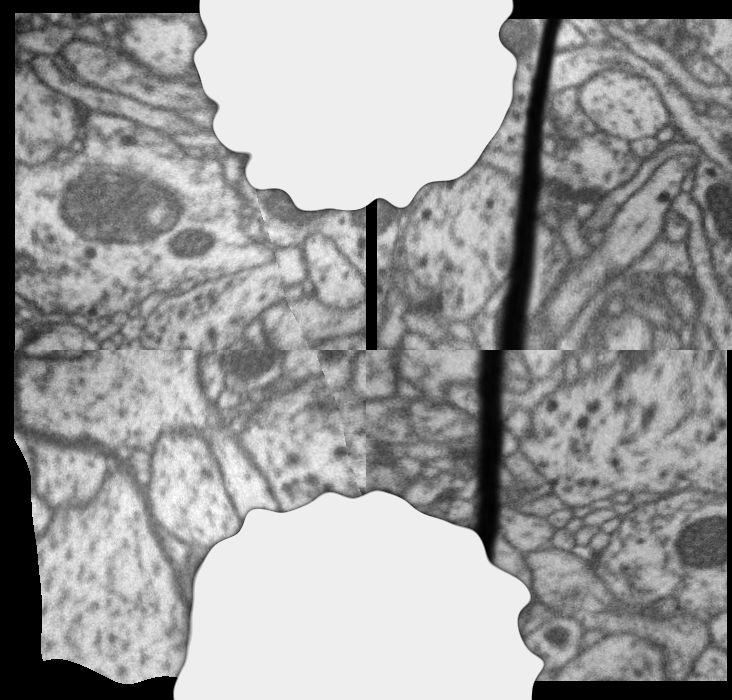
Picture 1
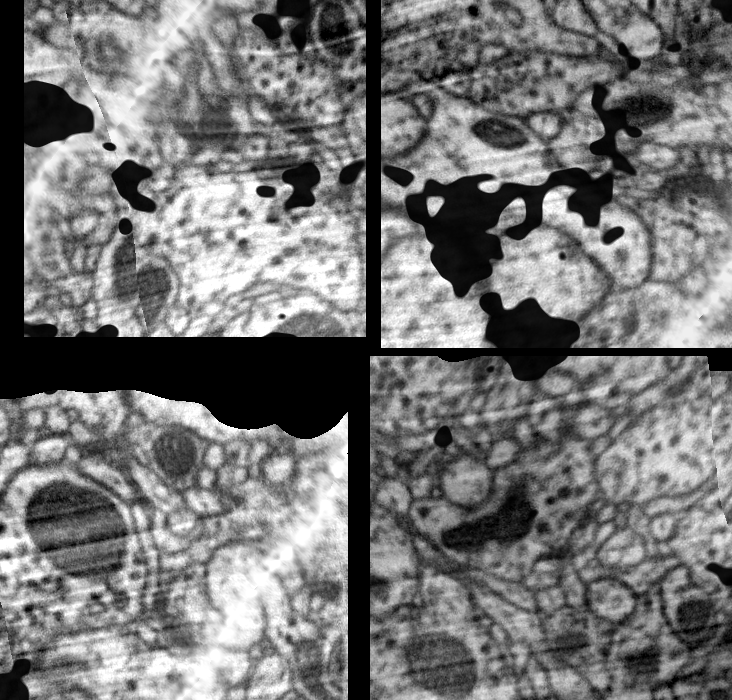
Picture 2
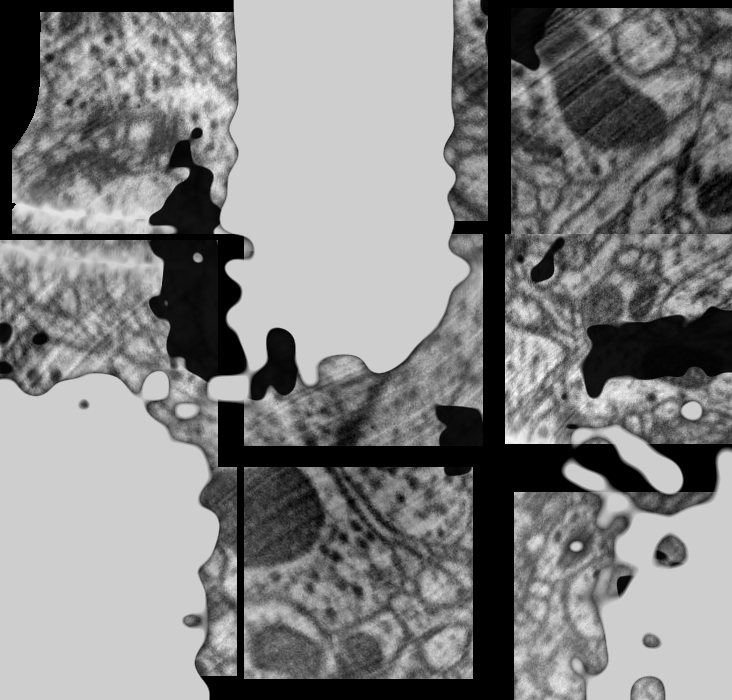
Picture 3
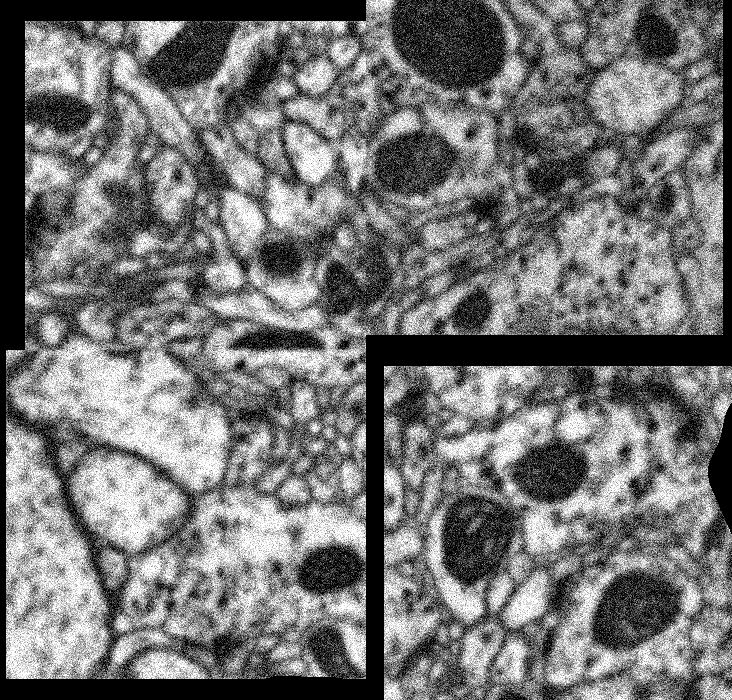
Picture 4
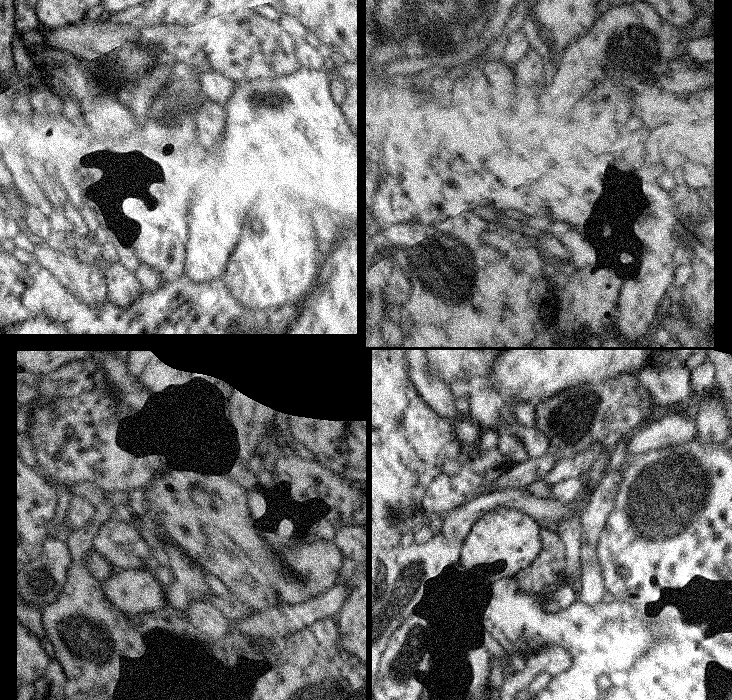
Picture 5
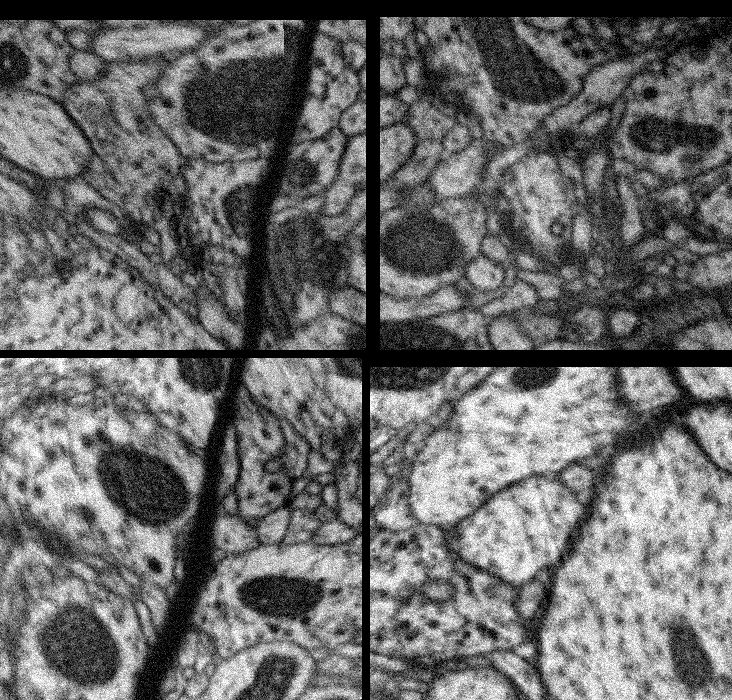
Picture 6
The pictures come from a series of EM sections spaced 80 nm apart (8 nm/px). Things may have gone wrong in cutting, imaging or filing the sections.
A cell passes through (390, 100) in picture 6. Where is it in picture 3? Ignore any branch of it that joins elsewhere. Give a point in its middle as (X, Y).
(421, 620)

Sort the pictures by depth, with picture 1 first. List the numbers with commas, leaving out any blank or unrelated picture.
1, 5, 2, 3, 4, 6

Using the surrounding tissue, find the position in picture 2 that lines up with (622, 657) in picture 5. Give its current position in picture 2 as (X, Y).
(105, 687)

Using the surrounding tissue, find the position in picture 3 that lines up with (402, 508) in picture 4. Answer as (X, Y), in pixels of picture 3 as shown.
(23, 270)

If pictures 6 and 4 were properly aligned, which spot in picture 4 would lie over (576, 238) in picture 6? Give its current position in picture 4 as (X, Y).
(126, 228)

